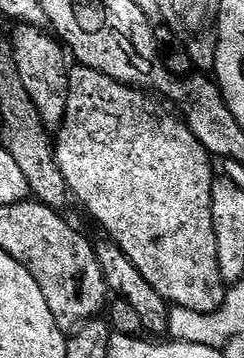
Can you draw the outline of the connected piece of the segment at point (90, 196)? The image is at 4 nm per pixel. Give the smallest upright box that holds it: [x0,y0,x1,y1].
[55,65,227,315]

